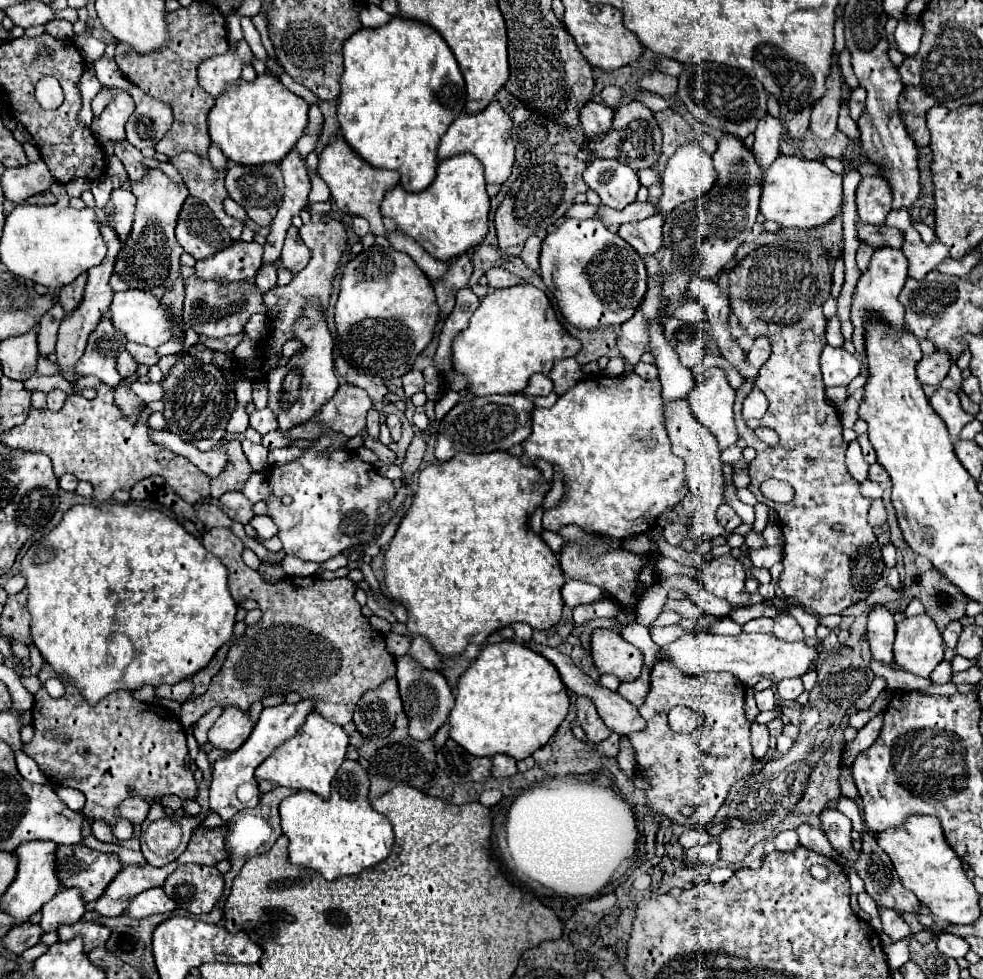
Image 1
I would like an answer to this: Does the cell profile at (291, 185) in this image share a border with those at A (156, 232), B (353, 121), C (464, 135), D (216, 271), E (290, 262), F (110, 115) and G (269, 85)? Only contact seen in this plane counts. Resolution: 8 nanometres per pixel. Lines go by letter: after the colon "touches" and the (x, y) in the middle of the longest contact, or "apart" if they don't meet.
A: apart
B: apart
C: apart
D: touches (261, 255)
E: touches (283, 241)
F: apart
G: touches (286, 155)

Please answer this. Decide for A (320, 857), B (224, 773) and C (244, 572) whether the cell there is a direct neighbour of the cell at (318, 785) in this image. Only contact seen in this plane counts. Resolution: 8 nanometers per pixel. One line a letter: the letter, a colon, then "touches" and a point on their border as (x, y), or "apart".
A: touches (330, 786)
B: touches (278, 747)
C: touches (326, 718)

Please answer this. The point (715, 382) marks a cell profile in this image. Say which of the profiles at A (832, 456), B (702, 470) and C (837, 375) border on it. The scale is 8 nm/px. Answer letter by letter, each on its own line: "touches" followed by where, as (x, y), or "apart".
A: touches (734, 414)
B: touches (703, 426)
C: apart

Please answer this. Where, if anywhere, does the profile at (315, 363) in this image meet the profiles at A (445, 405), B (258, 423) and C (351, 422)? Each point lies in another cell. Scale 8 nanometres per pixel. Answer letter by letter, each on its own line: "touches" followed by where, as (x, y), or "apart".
A: apart
B: touches (274, 415)
C: touches (331, 397)

